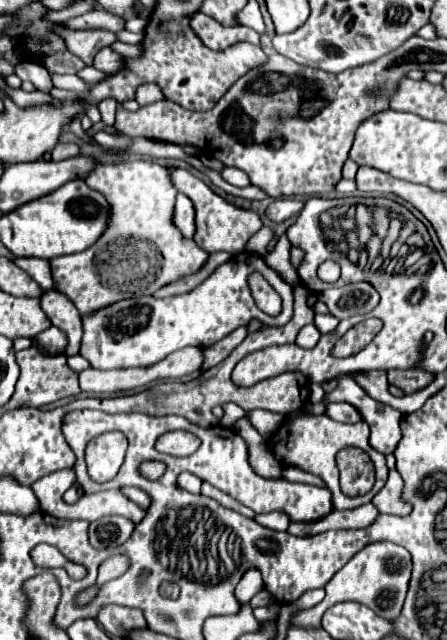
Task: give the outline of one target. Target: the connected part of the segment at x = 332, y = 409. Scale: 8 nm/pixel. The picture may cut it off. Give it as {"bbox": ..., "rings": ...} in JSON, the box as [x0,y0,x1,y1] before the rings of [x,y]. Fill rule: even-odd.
{"bbox":[325,402,361,424],"rings":[[[329,402],[329,404],[325,406],[325,414],[327,414],[329,418],[337,420],[337,422],[349,422],[349,424],[361,420],[359,412],[357,412],[351,404],[347,404],[347,402],[341,402],[341,404],[339,404],[339,402]]]}

